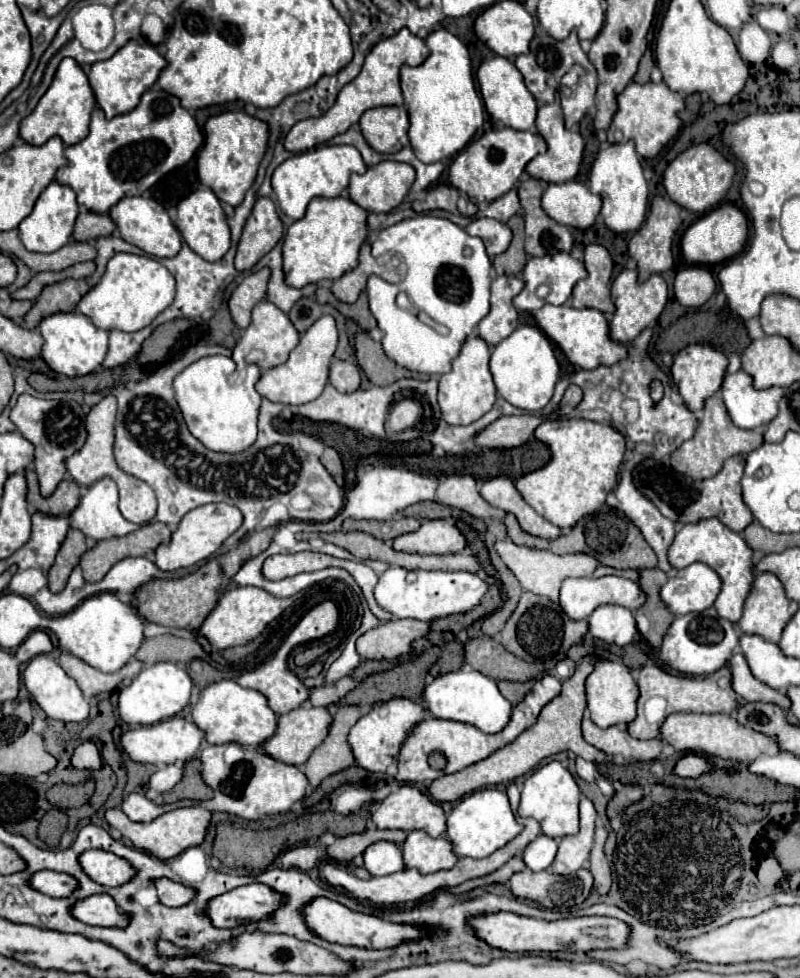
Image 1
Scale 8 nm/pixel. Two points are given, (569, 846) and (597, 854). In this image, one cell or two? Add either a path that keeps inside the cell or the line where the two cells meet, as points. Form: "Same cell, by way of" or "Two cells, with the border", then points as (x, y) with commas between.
Two cells, with the border (588, 864), (588, 861), (590, 860), (590, 851), (592, 850), (592, 845), (594, 842), (596, 825), (598, 823)

